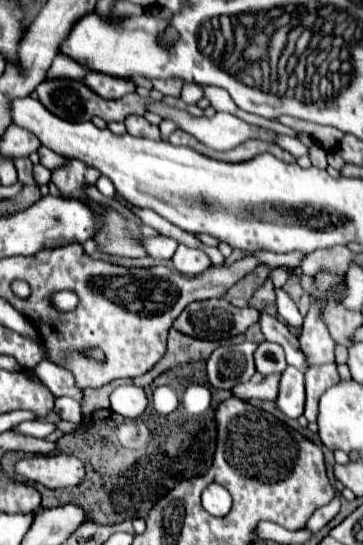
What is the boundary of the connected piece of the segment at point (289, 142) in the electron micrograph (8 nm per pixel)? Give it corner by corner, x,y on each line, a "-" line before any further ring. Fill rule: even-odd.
281,135
281,137
277,137
277,145
279,147
283,147
283,149
287,149
287,151
295,151
293,155
295,157
299,157
299,155
307,155
309,153
309,149
307,147
303,147
303,143
301,141
297,141
295,137
287,137
287,135

